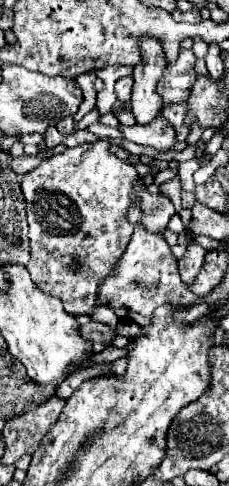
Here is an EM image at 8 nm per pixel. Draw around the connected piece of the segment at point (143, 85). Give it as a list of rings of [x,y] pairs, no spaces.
[[[143,36],[139,40],[141,62],[133,68],[133,88],[131,88],[131,112],[137,118],[137,124],[149,124],[161,112],[161,100],[155,92],[159,76],[167,66],[165,50],[159,40],[153,36]]]

